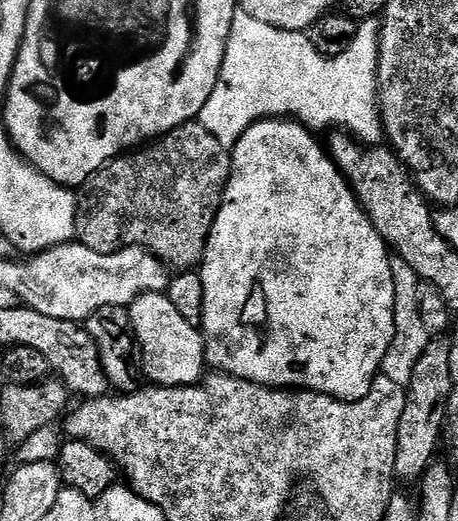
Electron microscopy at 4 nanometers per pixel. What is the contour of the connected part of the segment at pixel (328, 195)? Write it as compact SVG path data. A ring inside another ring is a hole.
M291 118L259 120L231 149L232 173L224 191L224 201L216 215L210 238L206 242L204 262L198 273L205 290L202 335L204 354L209 365L221 373L237 376L268 388L287 388L321 392L323 396L333 396L336 400L361 400L370 394L372 384L381 375L383 359L394 340L394 277L391 273L390 249L378 234L378 230L364 213L360 200L348 185L348 180L332 161L331 155L315 140L313 133L303 124Z

